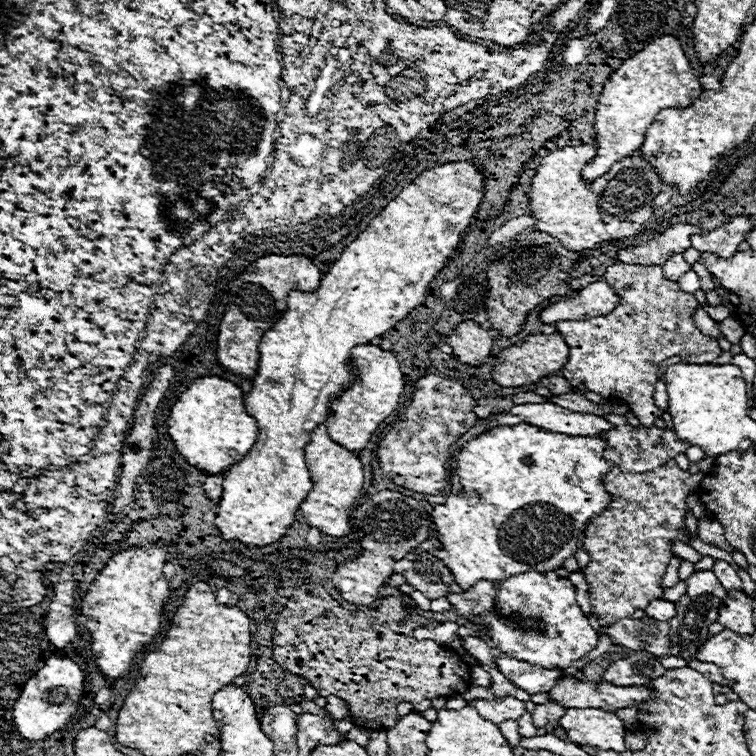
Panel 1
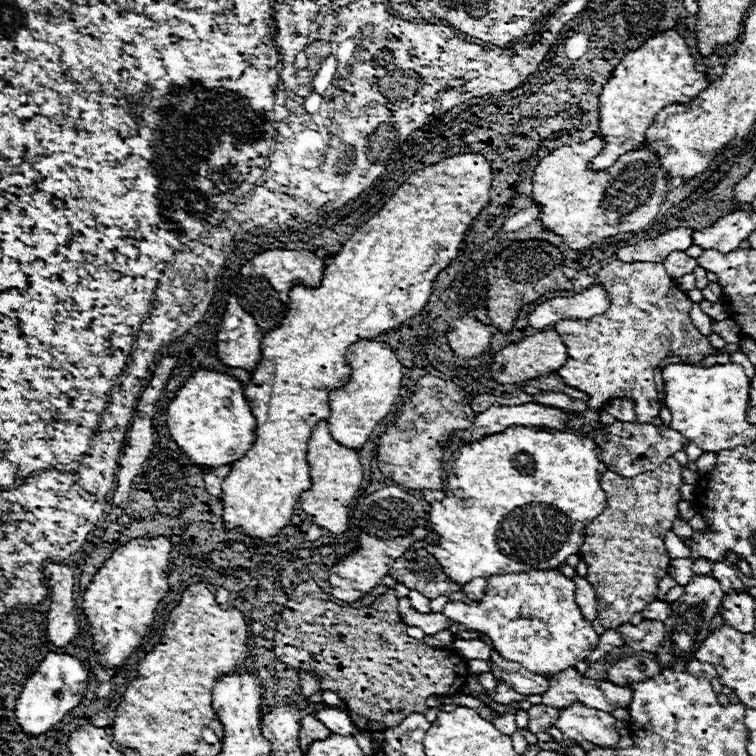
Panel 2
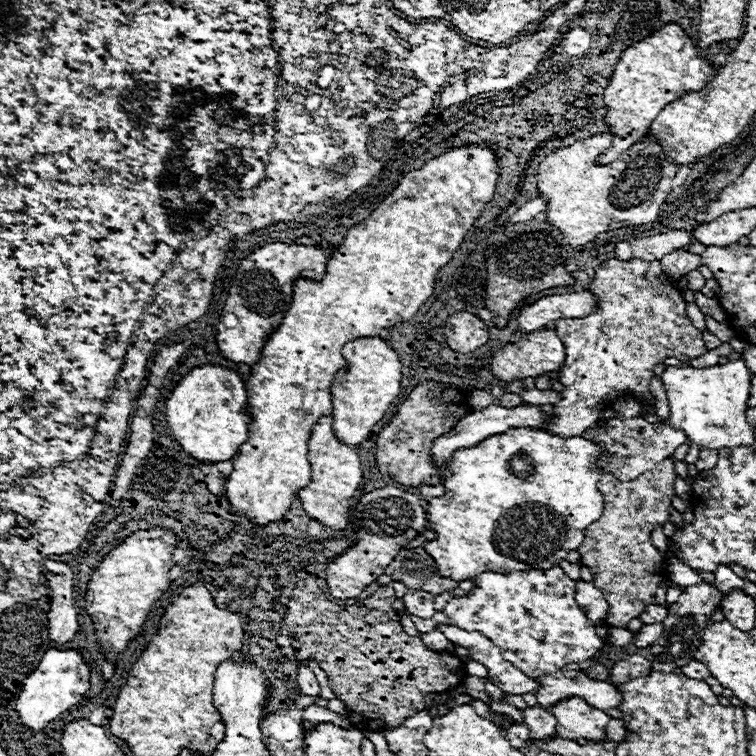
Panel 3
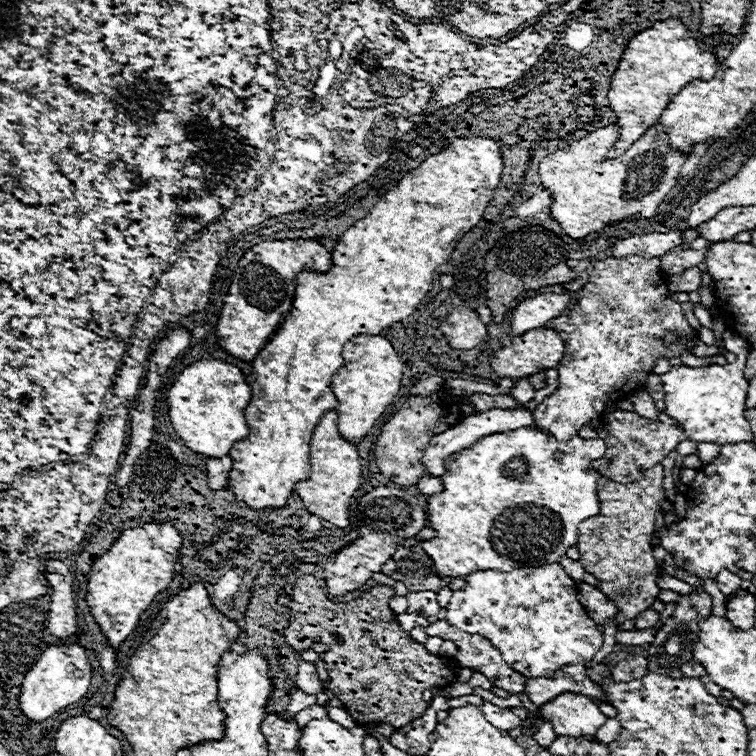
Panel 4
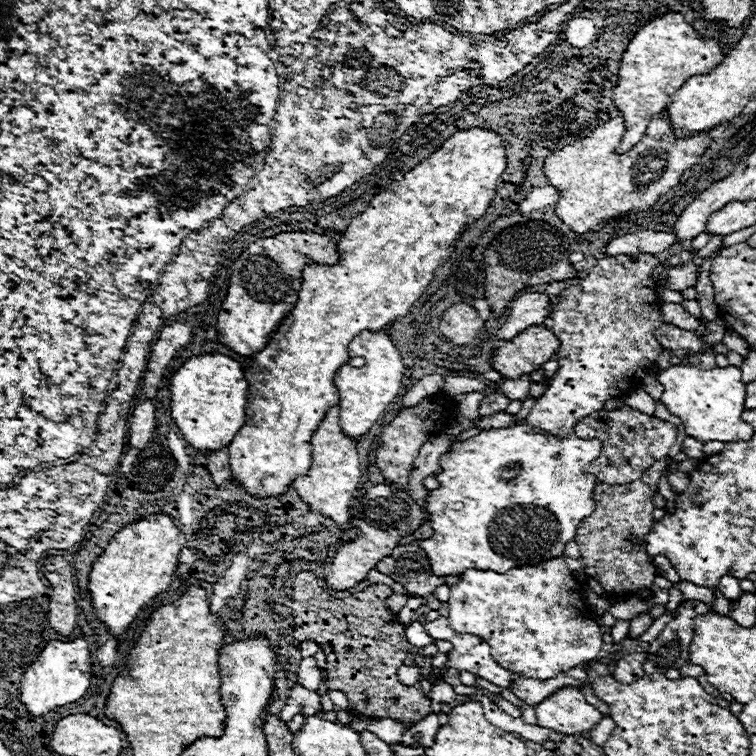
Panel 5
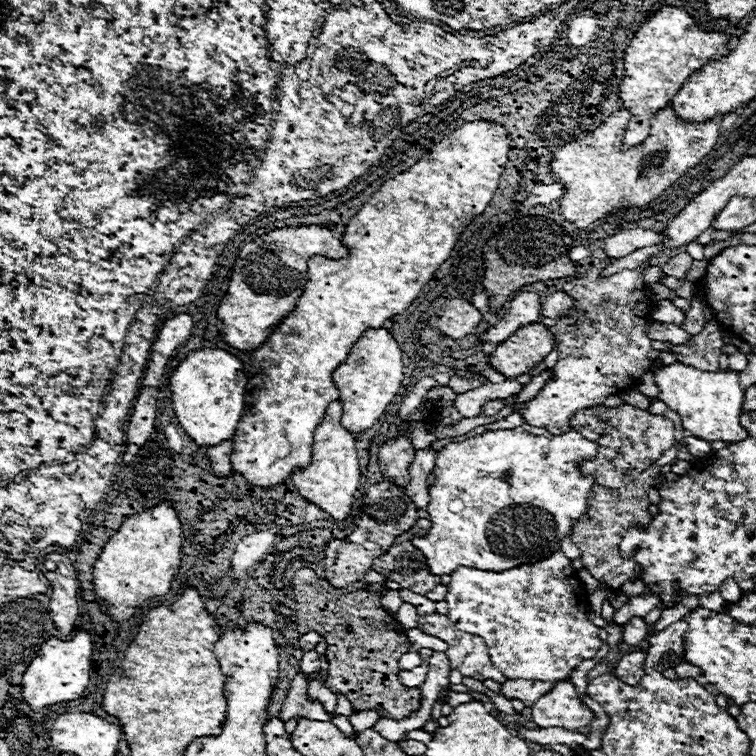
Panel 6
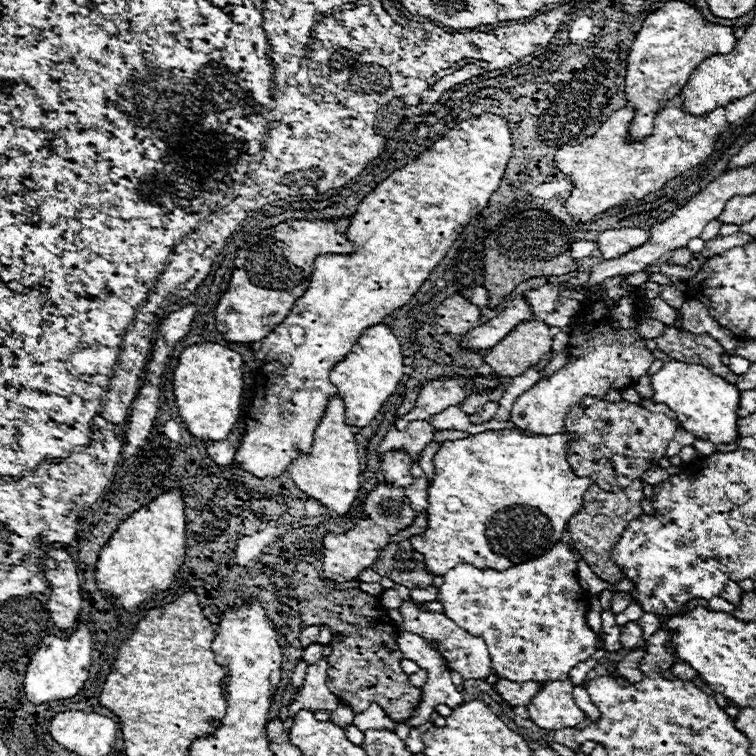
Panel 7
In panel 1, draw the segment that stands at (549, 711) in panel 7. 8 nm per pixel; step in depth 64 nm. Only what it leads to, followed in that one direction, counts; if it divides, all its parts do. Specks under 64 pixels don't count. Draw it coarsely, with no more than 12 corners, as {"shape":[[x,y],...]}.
{"shape":[[568,708],[558,724],[568,740],[628,750],[616,712]]}

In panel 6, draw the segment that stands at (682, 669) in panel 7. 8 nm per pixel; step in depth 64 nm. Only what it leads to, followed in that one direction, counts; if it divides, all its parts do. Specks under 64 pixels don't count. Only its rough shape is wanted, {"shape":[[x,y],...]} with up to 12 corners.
{"shape":[[680,664],[674,668],[678,678],[695,678],[702,672],[688,664]]}

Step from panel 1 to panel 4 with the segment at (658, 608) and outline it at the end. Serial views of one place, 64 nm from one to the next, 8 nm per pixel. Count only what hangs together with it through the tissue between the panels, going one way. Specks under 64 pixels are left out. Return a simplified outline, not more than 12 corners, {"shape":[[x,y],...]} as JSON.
{"shape":[[648,608],[640,612],[636,630],[646,630],[658,624],[660,612]]}

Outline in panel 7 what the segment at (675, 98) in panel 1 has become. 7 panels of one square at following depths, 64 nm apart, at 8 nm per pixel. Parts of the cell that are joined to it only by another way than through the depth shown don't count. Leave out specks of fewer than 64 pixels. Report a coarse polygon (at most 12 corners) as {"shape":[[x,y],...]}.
{"shape":[[666,2],[636,34],[624,92],[636,104],[628,138],[712,54],[728,54],[734,28]]}

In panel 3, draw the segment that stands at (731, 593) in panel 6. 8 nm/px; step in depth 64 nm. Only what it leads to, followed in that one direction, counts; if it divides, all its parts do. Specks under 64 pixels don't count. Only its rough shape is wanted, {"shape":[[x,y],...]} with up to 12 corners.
{"shape":[[720,564],[714,570],[716,586],[726,594],[742,588],[744,580]]}

